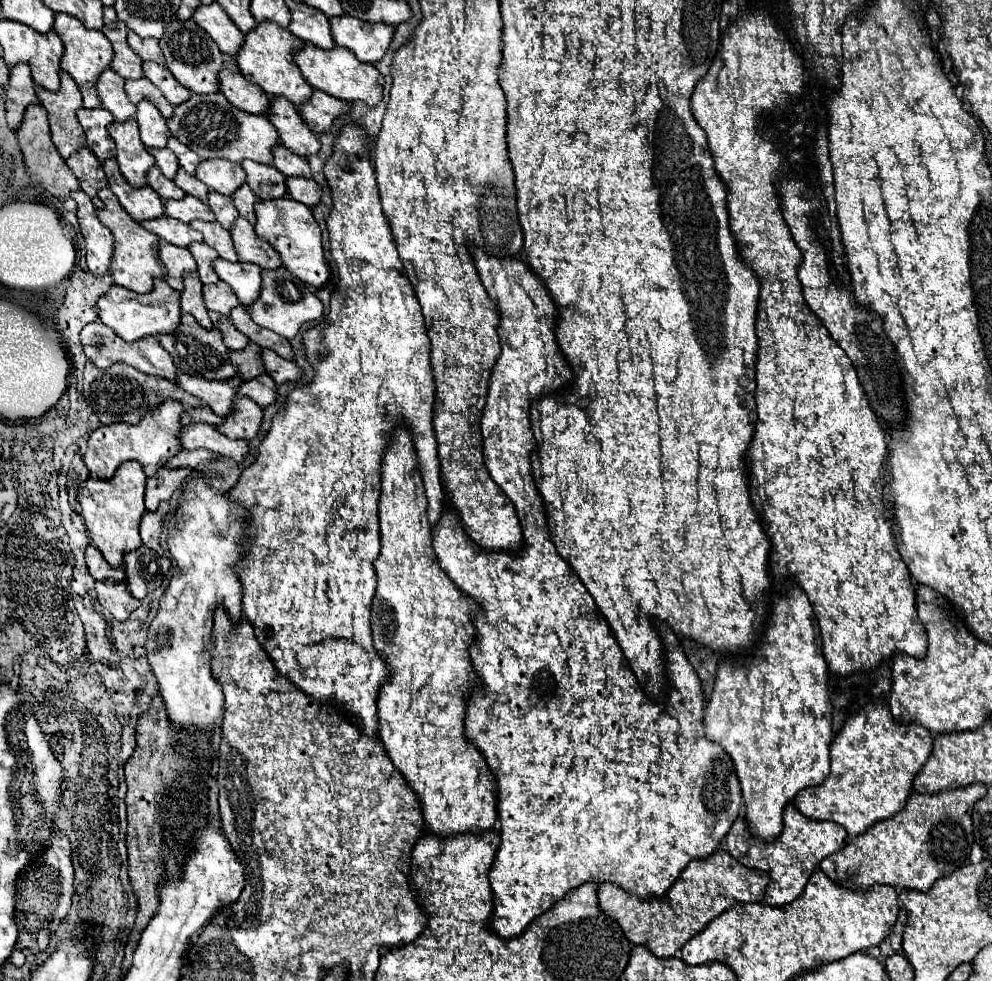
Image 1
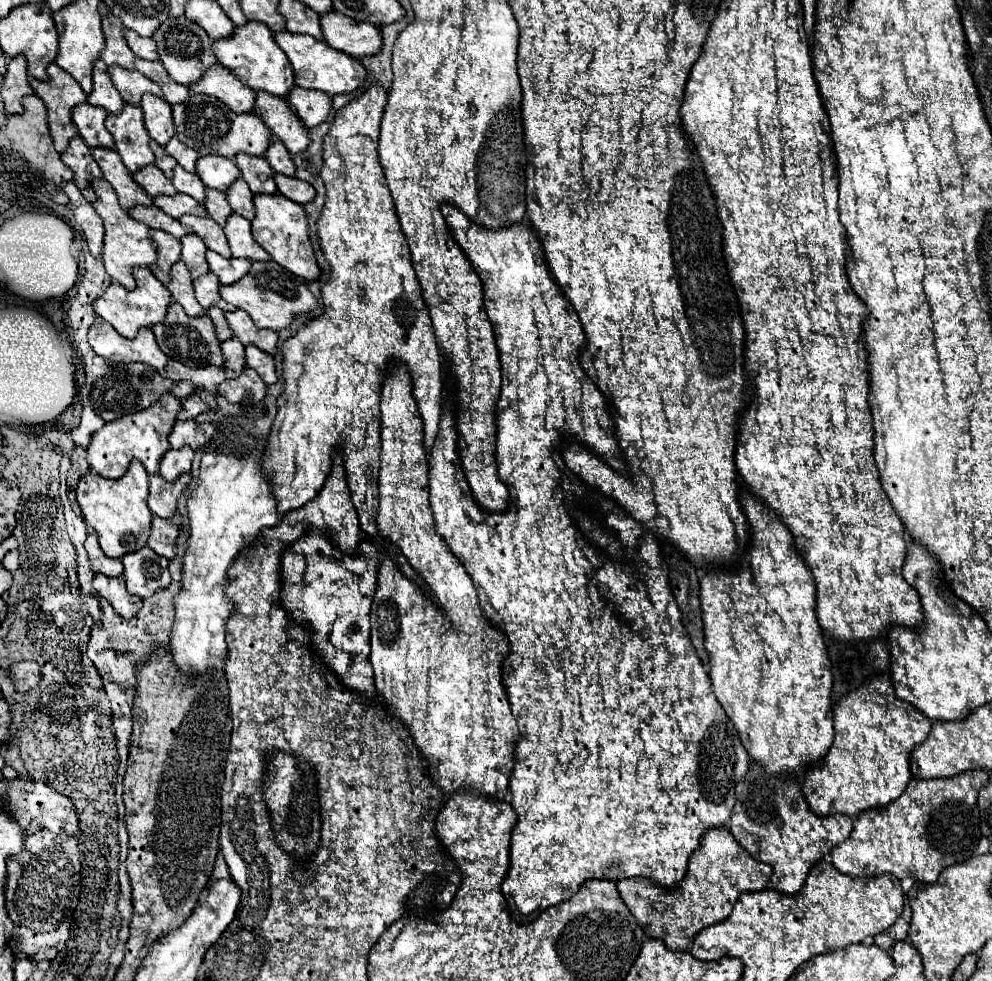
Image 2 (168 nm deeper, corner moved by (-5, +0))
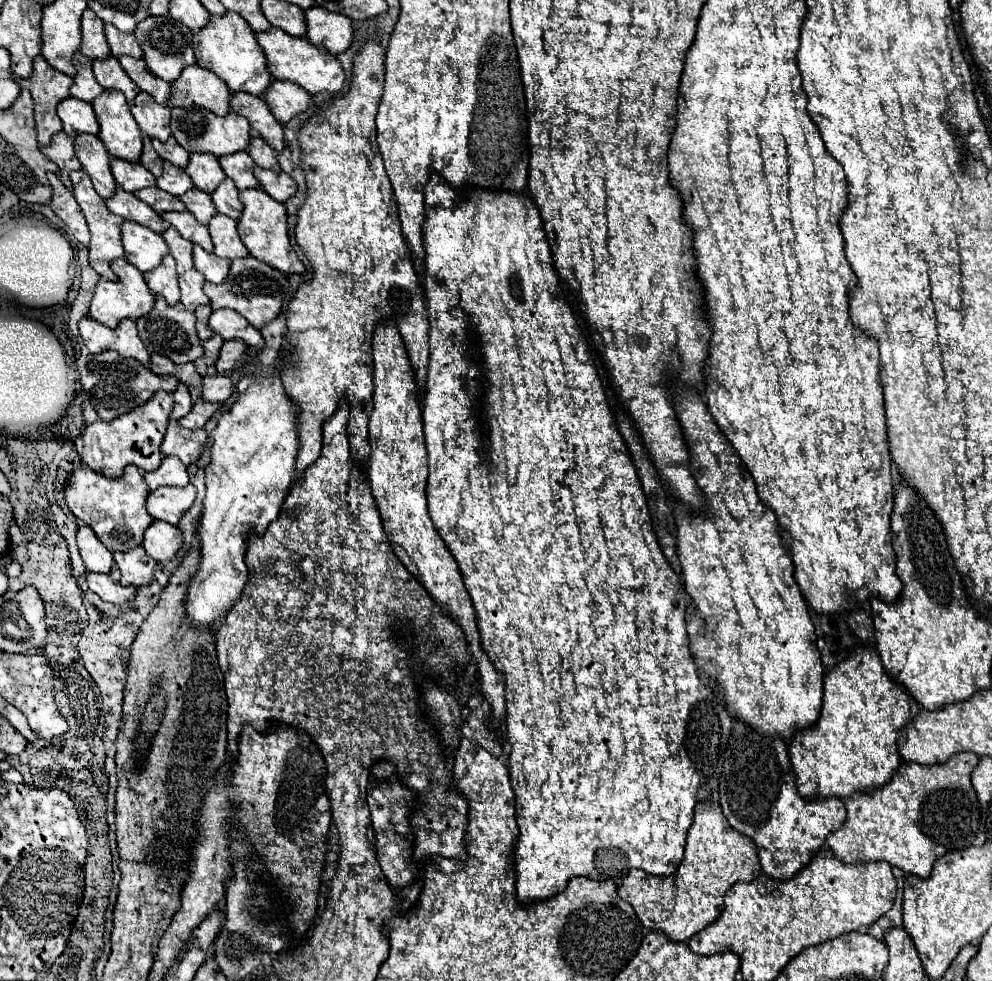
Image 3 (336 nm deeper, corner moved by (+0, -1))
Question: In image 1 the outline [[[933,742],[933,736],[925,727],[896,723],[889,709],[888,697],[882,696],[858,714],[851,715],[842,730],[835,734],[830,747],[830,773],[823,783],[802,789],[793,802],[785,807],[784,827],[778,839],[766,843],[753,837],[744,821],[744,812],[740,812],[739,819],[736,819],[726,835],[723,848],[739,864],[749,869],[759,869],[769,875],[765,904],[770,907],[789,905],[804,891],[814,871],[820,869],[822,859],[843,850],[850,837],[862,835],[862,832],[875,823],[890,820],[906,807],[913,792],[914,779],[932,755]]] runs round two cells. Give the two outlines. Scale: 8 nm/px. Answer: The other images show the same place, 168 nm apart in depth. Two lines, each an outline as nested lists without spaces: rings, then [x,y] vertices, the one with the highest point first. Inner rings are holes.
[[[882,696],[848,718],[842,730],[833,737],[830,747],[831,769],[826,780],[816,786],[802,789],[792,803],[797,811],[808,819],[842,825],[850,837],[862,835],[862,832],[875,823],[890,820],[906,807],[913,792],[914,779],[932,755],[933,742],[933,736],[925,727],[896,723],[889,709],[888,697]]]
[[[793,803],[785,807],[782,833],[772,843],[766,843],[753,837],[744,821],[745,814],[740,812],[739,819],[724,840],[723,848],[730,853],[739,864],[749,869],[759,869],[769,875],[769,882],[765,891],[765,904],[770,907],[789,905],[798,898],[808,879],[814,871],[819,870],[822,859],[843,850],[850,839],[848,832],[842,825],[831,821],[815,821],[804,817],[794,807]]]

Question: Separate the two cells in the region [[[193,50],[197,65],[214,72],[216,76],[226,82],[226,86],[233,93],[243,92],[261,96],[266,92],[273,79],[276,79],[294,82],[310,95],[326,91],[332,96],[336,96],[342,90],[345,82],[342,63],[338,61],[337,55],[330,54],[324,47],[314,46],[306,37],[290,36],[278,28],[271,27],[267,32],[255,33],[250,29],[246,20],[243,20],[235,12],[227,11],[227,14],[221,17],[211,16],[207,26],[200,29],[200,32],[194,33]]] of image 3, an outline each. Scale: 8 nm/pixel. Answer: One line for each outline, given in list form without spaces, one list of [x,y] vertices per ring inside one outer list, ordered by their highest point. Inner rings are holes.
[[[227,11],[227,14],[221,17],[211,16],[207,26],[194,33],[193,50],[197,65],[214,72],[226,82],[226,86],[233,93],[261,96],[273,82],[270,71],[267,71],[266,55],[263,55],[255,39],[255,32],[250,29],[246,20],[235,12]]]
[[[273,27],[267,32],[255,33],[255,39],[263,55],[266,55],[267,71],[270,71],[272,79],[294,82],[310,95],[326,91],[336,96],[342,90],[345,82],[342,63],[338,61],[337,55],[330,54],[324,47],[318,48],[306,37],[290,36],[287,32]]]

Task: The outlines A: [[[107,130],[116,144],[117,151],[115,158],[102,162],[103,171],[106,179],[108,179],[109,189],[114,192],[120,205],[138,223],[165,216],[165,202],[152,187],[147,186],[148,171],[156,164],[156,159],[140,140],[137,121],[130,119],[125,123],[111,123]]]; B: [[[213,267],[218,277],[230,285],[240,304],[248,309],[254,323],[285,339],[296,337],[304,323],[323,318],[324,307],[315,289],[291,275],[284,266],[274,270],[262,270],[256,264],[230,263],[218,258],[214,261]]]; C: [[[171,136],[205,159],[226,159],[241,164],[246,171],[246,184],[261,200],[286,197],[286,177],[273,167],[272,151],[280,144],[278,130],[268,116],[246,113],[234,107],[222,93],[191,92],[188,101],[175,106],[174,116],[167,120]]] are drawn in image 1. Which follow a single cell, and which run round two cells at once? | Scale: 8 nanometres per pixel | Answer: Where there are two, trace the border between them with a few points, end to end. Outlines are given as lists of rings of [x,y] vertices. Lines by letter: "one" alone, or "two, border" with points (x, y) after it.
A: two, border (115, 157), (121, 175), (131, 186), (146, 186)
B: two, border (263, 270), (258, 297), (247, 308)
C: two, border (240, 163), (244, 159), (251, 159), (263, 164), (272, 164)

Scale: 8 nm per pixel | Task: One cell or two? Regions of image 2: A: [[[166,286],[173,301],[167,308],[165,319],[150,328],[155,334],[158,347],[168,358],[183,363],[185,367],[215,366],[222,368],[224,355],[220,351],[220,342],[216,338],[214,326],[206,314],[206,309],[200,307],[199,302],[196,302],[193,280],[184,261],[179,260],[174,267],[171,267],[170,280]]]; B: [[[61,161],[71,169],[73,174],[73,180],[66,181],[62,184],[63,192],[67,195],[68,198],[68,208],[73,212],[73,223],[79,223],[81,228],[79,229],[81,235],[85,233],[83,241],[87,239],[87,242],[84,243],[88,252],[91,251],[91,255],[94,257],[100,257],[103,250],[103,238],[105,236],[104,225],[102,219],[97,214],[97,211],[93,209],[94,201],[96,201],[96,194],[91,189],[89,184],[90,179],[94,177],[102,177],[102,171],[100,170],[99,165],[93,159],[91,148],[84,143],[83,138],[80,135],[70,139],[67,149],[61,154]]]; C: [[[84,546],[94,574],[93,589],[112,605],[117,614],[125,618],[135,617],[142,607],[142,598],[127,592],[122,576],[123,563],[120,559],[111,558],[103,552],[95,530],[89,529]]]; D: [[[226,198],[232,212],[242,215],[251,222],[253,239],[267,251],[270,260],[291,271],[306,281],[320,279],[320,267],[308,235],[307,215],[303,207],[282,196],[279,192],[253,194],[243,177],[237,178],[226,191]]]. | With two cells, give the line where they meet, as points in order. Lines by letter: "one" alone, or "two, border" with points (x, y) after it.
A: two, border (173, 301), (190, 316), (205, 314)
B: two, border (73, 180), (80, 194), (91, 203)
C: two, border (94, 574), (101, 572), (107, 576), (121, 576)
D: two, border (253, 194), (252, 205), (254, 207), (254, 215), (251, 221)

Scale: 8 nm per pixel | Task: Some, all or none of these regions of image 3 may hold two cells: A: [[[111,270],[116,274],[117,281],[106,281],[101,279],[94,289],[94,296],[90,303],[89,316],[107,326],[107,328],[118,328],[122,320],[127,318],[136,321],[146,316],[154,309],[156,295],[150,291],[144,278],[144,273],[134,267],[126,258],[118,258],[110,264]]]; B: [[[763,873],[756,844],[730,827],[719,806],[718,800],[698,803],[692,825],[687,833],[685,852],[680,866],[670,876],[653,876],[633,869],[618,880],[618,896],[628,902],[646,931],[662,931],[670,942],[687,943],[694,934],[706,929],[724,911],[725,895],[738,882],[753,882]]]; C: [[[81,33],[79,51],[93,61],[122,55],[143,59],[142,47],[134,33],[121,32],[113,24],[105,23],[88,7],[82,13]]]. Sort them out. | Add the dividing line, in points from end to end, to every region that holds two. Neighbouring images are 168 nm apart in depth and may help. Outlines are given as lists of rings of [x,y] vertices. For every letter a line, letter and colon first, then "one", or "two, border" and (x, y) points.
A: one
B: one
C: two, border (105, 23), (104, 35), (112, 55)

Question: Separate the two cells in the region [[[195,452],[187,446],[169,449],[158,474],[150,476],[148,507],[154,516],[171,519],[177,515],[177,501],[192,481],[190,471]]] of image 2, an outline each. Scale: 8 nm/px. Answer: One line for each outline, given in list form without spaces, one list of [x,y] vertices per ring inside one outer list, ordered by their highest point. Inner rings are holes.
[[[187,446],[182,449],[169,449],[161,460],[158,475],[165,481],[172,482],[176,481],[180,475],[190,473],[195,452],[196,450]]]
[[[190,473],[180,475],[176,481],[165,481],[158,474],[150,476],[148,507],[154,516],[171,519],[177,515],[177,501],[192,481]]]

